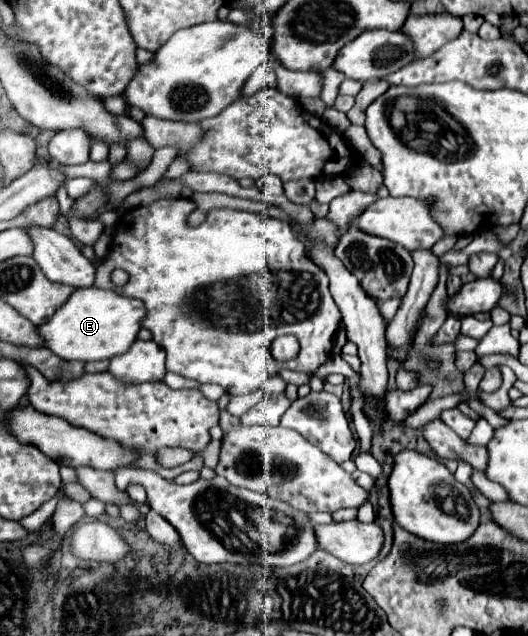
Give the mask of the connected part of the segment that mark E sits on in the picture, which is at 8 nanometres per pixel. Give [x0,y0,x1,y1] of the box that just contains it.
[37,287,145,361]

